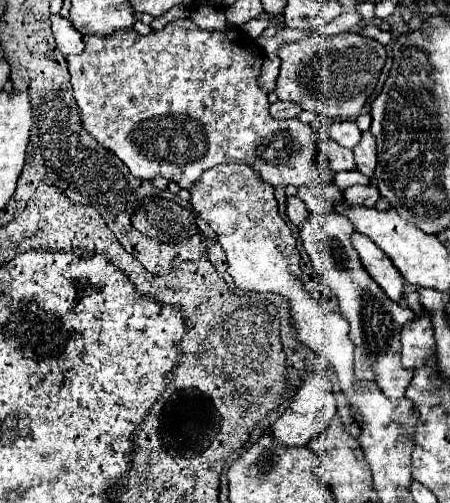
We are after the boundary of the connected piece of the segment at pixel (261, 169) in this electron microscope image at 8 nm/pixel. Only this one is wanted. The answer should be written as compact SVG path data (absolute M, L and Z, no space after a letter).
M175 19L149 35L121 29L111 37L83 37L83 53L67 55L67 63L85 129L115 153L133 177L155 179L161 175L183 189L191 189L203 171L219 163L245 163L273 187L313 185L319 177L333 181L333 171L319 173L315 167L317 145L313 129L297 119L279 121L269 115L267 93L257 83L263 65L263 53L257 43L239 31L229 31L235 35L225 33L203 31L191 19Z

